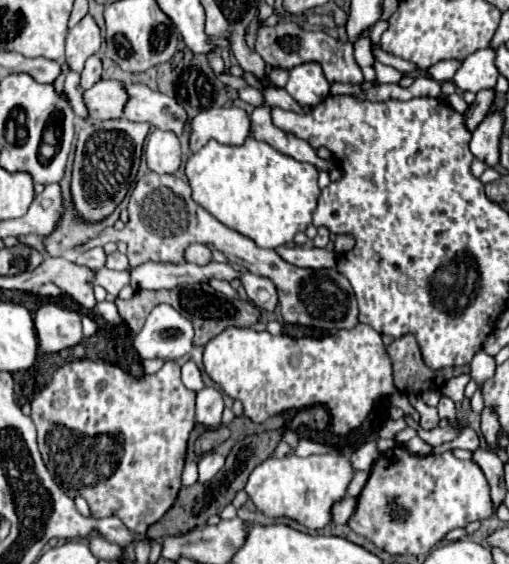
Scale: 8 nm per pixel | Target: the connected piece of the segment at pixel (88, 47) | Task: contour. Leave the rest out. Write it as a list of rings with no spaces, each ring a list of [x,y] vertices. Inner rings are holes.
[[[84,16],[74,28],[68,30],[66,38],[66,66],[70,72],[82,72],[84,62],[100,50],[100,28],[92,16]]]

